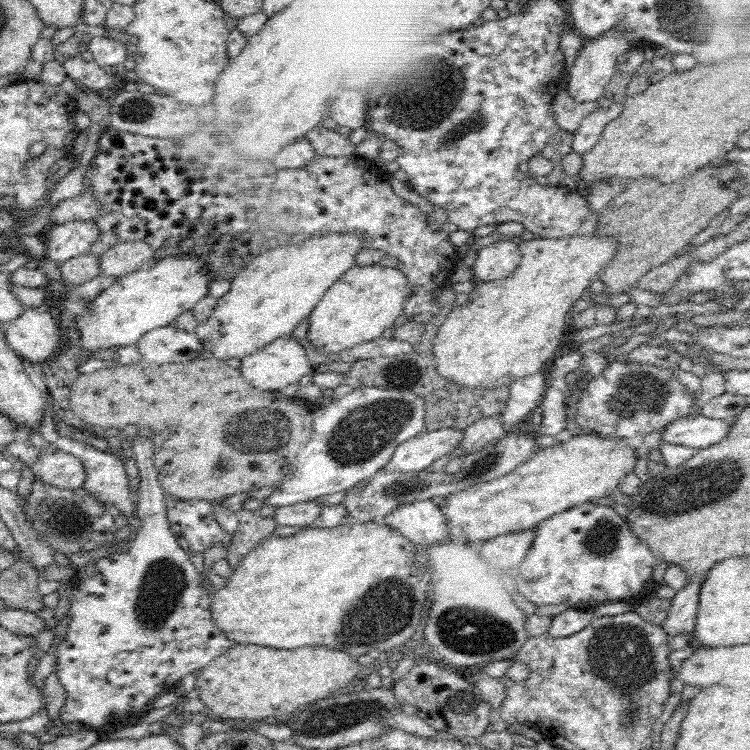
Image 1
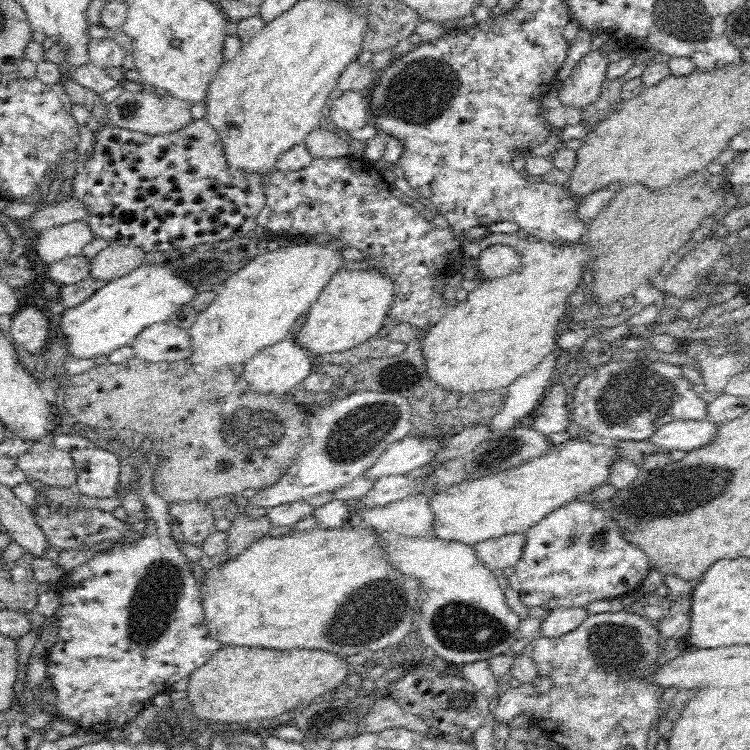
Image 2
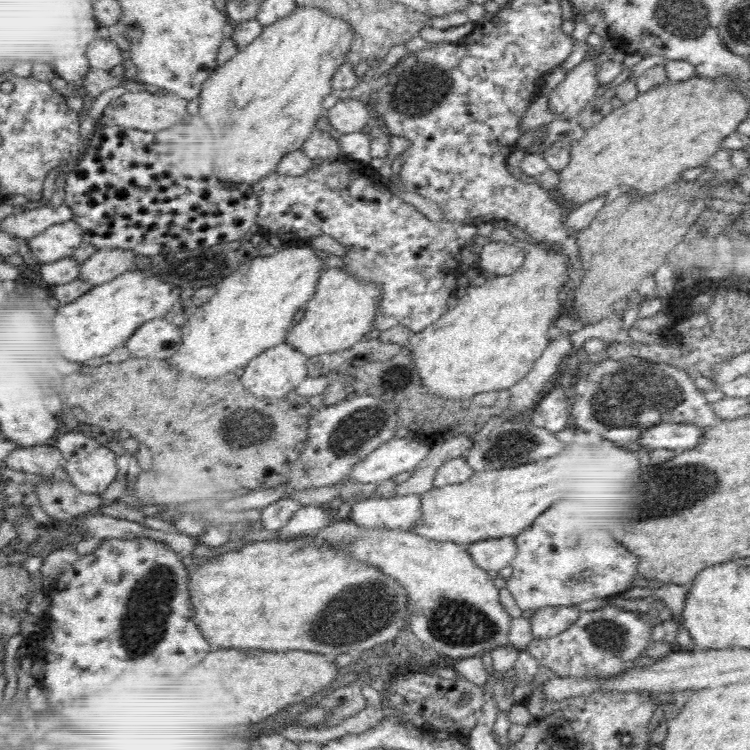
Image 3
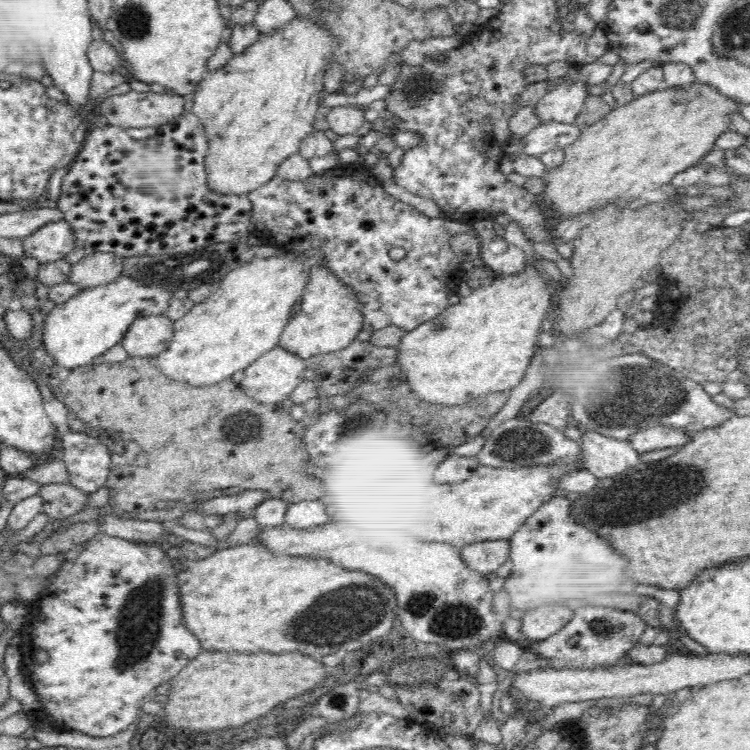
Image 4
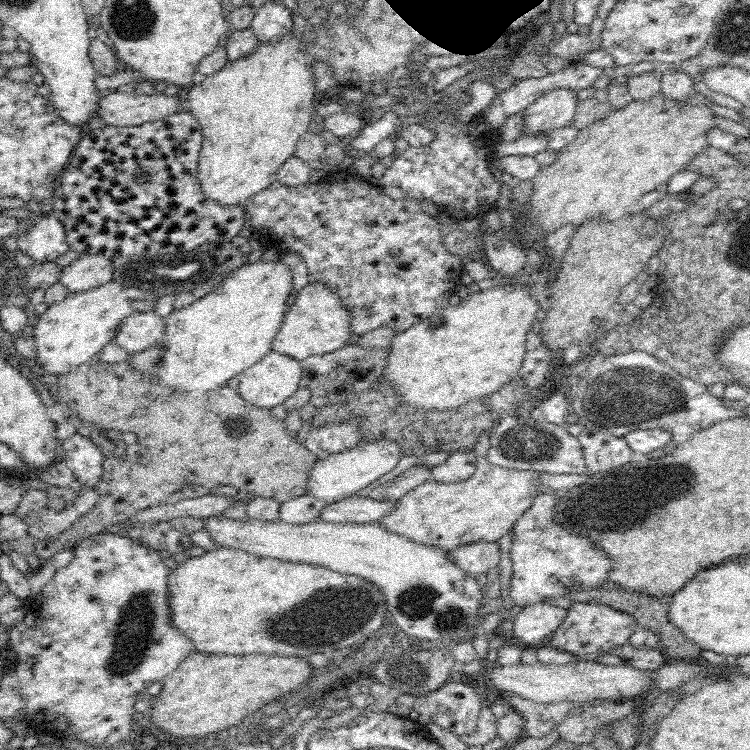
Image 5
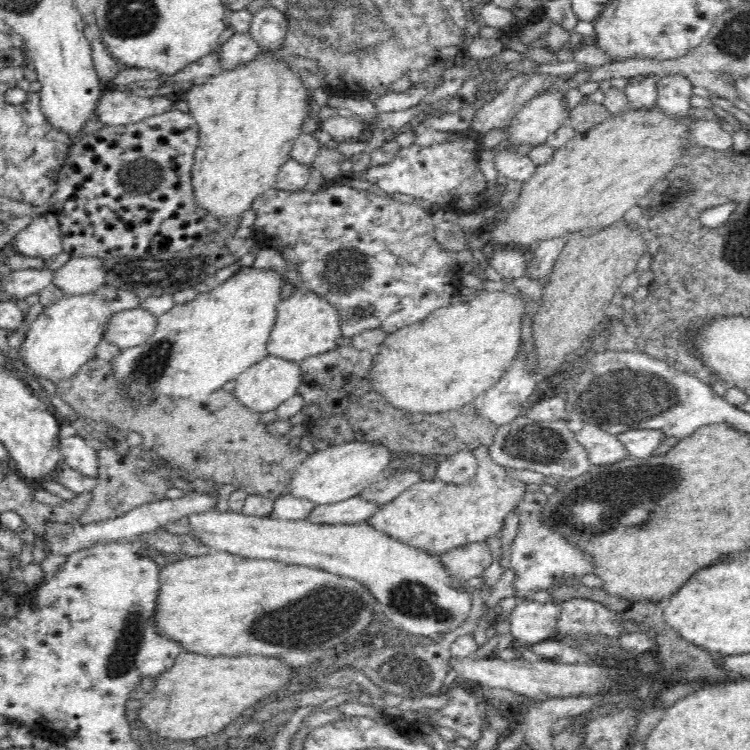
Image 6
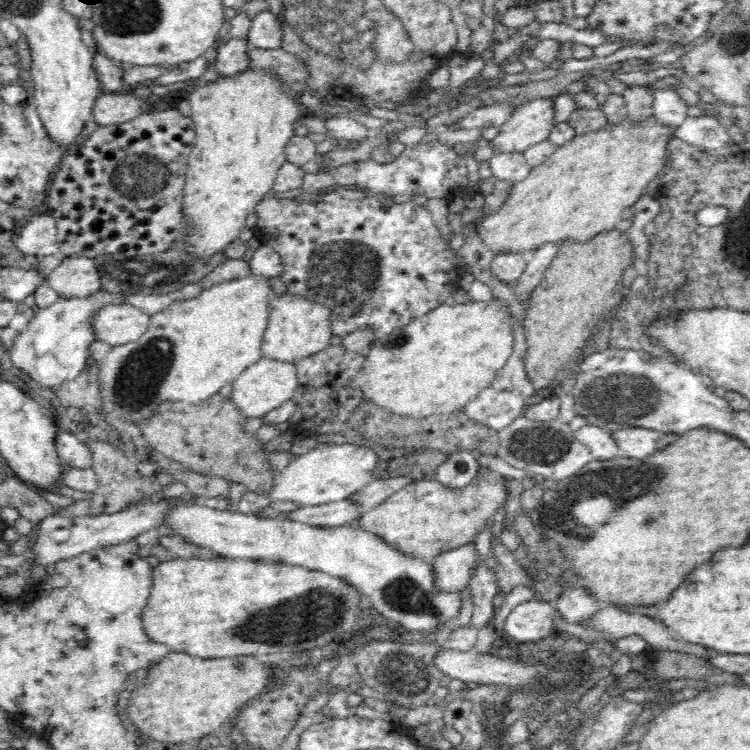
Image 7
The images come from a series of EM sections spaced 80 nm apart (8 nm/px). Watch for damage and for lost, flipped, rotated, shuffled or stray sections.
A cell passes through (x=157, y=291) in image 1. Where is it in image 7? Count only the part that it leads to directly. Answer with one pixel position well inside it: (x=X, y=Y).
(x=53, y=349)

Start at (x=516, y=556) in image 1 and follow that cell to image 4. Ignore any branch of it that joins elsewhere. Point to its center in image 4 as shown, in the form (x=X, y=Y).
(x=478, y=517)

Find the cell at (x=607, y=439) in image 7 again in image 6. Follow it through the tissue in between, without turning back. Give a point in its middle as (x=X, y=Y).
(x=603, y=449)

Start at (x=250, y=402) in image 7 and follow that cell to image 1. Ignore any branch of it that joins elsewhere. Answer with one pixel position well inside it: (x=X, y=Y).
(x=277, y=367)

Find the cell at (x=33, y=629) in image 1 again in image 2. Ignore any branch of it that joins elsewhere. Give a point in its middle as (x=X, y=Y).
(x=14, y=624)

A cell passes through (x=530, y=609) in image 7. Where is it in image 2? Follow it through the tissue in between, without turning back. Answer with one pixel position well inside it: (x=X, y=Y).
(x=560, y=621)

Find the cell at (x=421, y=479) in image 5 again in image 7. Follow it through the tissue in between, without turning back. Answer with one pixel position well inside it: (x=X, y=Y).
(x=374, y=494)

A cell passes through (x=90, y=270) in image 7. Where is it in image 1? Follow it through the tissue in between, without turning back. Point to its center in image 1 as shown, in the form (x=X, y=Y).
(x=124, y=258)

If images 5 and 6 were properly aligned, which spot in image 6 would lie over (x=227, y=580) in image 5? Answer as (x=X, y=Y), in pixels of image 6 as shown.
(x=227, y=580)

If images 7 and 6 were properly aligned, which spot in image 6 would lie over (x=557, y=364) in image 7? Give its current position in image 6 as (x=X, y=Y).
(x=557, y=364)

